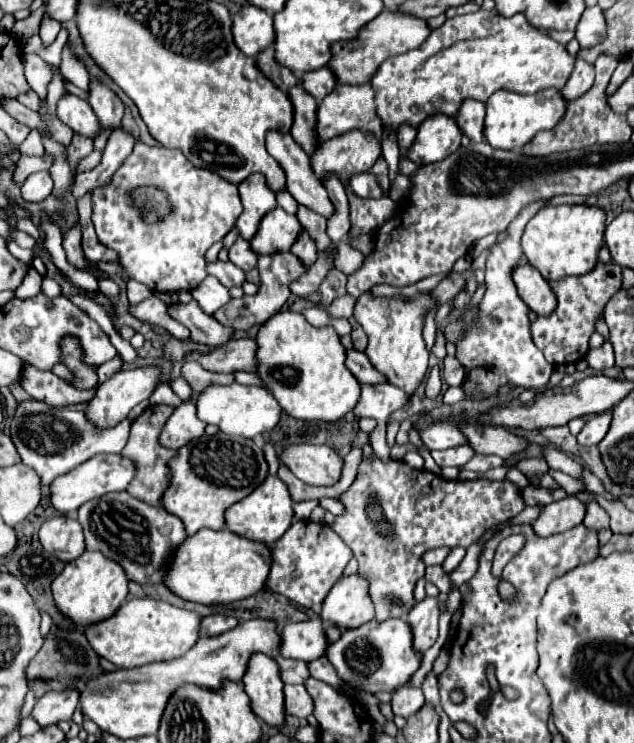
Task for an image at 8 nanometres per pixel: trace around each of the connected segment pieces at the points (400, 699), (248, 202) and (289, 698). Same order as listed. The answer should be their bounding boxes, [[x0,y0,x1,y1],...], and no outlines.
[[392,687,424,717],[236,173,278,241],[284,685,314,719]]

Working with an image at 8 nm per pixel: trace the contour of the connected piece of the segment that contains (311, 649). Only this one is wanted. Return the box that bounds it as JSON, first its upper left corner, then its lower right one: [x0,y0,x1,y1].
[282,617,328,661]

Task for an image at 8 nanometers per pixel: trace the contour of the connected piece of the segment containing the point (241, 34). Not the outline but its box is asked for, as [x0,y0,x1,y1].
[232,5,274,57]

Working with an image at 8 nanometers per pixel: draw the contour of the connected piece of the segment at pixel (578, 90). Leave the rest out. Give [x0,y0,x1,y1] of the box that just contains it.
[560,59,594,101]

